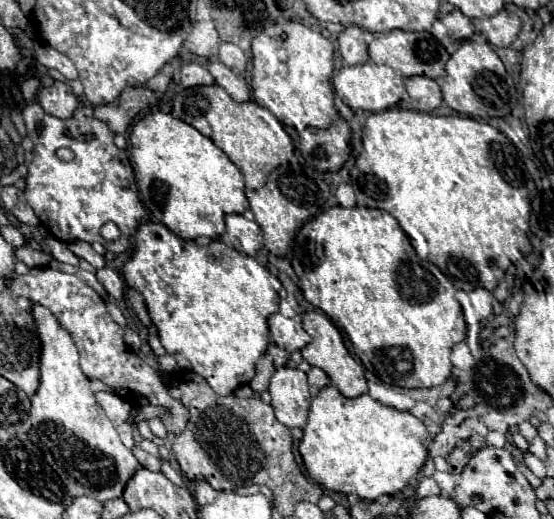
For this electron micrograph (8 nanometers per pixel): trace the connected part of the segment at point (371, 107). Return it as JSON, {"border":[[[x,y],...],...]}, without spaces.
{"border":[[[365,63],[365,65],[353,65],[353,67],[343,67],[335,77],[333,77],[333,87],[337,97],[349,105],[351,109],[363,109],[363,111],[385,111],[389,107],[395,107],[399,101],[407,97],[403,77],[397,75],[389,65],[375,65],[375,63]]]}

